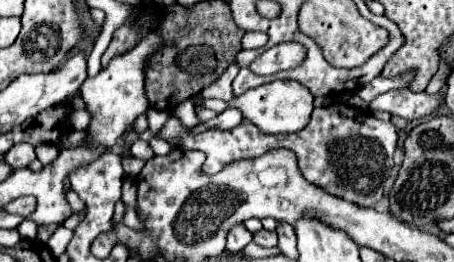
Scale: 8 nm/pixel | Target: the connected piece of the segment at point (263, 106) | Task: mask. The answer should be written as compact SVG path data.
M273 81L263 87L255 87L239 97L233 97L231 101L218 99L205 99L204 107L212 109L215 113L223 113L226 109L239 109L247 121L257 125L263 133L295 133L303 129L311 117L313 111L313 95L295 81Z

